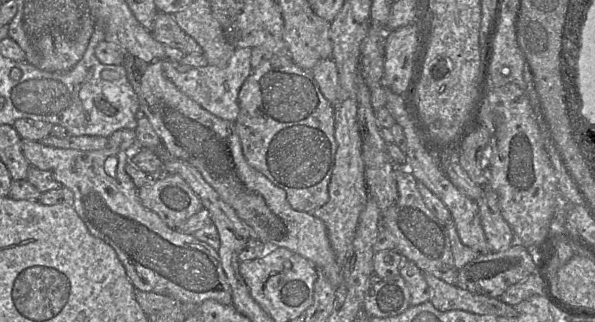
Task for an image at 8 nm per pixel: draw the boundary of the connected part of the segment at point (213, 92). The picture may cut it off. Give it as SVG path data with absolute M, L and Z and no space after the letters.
M237 48L229 63L223 68L208 65L206 67L193 68L188 73L180 73L175 63L166 62L163 64L163 72L182 93L205 110L222 120L235 122L240 111L240 90L254 70L251 65L251 57L252 48Z

